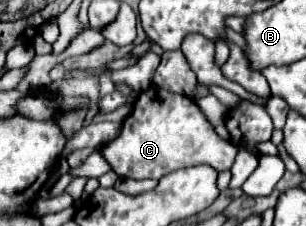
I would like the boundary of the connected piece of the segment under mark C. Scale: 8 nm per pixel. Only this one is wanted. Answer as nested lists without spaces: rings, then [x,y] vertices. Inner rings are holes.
[[[151,84],[147,92],[141,92],[131,116],[123,122],[121,134],[101,148],[103,158],[109,162],[111,170],[121,178],[163,178],[183,166],[213,166],[217,172],[229,170],[235,162],[237,148],[227,140],[219,138],[203,116],[199,106],[181,94],[171,94]],[[165,92],[165,100],[159,100],[159,94]]]

